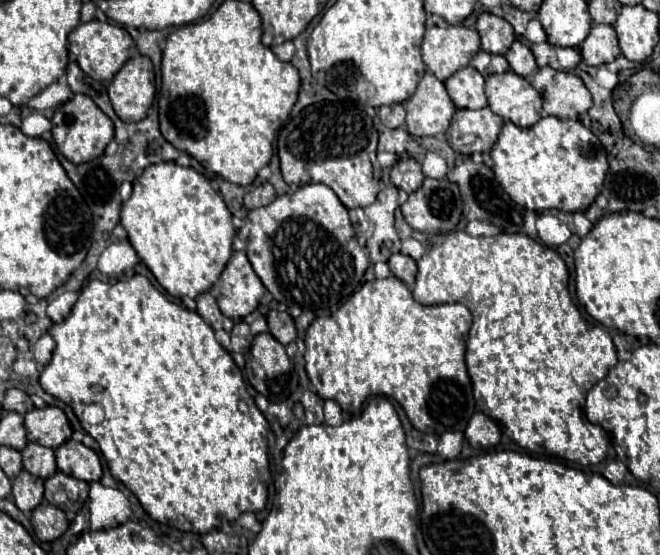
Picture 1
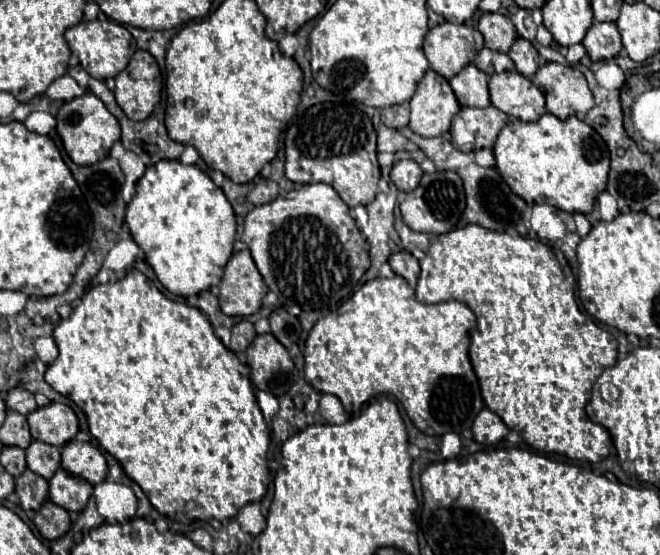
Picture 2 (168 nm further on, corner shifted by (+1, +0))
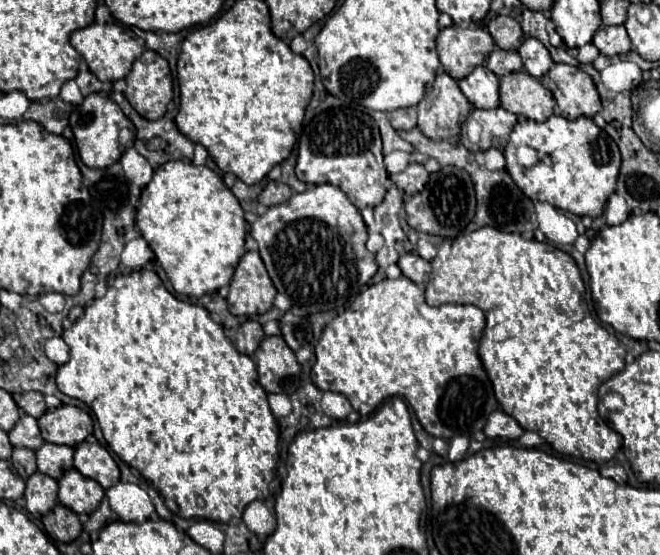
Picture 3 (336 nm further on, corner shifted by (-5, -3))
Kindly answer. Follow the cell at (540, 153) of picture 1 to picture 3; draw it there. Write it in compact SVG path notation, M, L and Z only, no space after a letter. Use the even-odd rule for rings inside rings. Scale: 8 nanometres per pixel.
M551 115L547 121L537 123L525 117L519 117L517 125L513 127L511 139L505 147L505 159L507 159L507 171L513 177L513 181L519 185L519 189L533 201L545 201L553 205L555 209L569 211L573 215L589 215L599 217L603 213L603 207L607 199L615 193L615 183L619 175L621 155L617 149L617 143L593 123L589 117L579 117L575 121L569 121L561 115Z

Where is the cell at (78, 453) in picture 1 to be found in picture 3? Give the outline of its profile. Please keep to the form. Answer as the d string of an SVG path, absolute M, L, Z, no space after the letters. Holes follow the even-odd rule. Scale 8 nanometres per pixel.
M83 441L75 447L75 469L85 477L95 479L103 489L119 483L119 467L111 453L99 445Z

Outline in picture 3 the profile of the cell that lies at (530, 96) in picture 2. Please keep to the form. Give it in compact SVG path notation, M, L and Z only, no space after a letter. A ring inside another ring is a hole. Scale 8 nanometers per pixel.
M525 71L503 75L501 79L501 107L509 113L523 115L533 121L547 121L553 115L555 99L549 89L541 85L539 79Z

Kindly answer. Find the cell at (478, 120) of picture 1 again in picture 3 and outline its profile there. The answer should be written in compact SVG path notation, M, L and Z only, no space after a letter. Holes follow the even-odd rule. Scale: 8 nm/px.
M503 107L497 109L473 109L463 122L460 139L471 152L485 149L503 149L509 141L509 133L517 117Z

